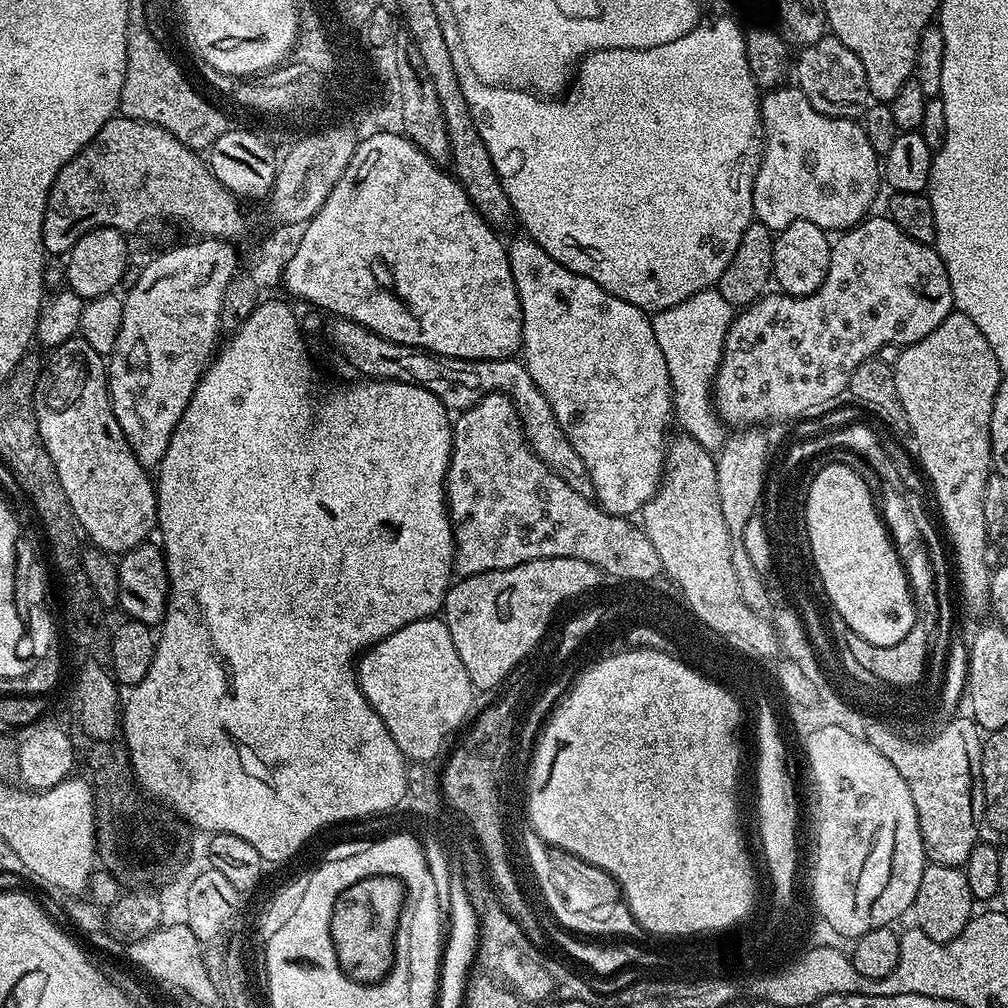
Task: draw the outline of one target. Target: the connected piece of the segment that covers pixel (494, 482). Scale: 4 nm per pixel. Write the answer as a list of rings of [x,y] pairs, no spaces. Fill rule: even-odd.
[[[494,392],[482,397],[477,404],[461,411],[455,417],[452,426],[452,456],[448,459],[448,475],[446,477],[446,503],[448,505],[448,519],[452,522],[455,571],[461,577],[466,577],[489,572],[495,568],[518,566],[542,558],[578,558],[582,562],[590,562],[596,568],[599,568],[605,577],[617,576],[620,580],[652,580],[656,575],[659,577],[662,569],[658,558],[658,550],[654,550],[654,542],[650,542],[650,538],[644,533],[643,527],[631,519],[610,514],[604,511],[599,504],[576,494],[546,461],[540,460],[535,455],[526,443],[525,429],[523,427],[520,429],[520,426],[522,427],[522,420],[518,415],[518,409],[513,404],[511,397],[504,395],[503,392]]]

